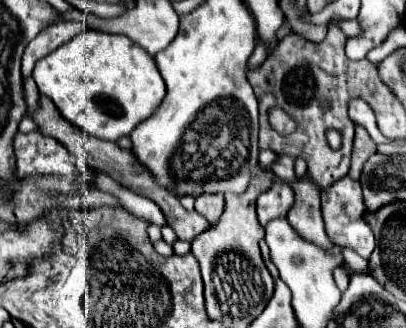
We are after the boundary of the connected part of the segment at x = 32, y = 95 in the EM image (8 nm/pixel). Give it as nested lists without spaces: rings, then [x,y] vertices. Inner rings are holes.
[[[28,75],[26,79],[24,79],[24,89],[26,95],[26,103],[28,105],[28,109],[26,115],[29,115],[36,107],[38,107],[38,99],[39,99],[39,91],[36,83],[34,83],[34,77],[32,75]]]

